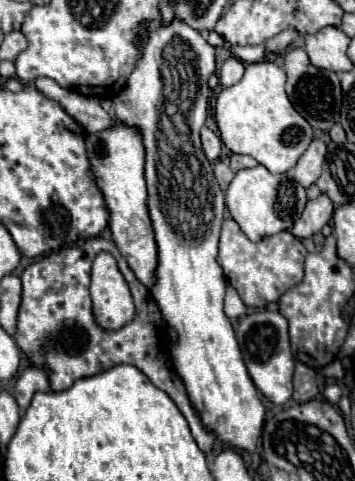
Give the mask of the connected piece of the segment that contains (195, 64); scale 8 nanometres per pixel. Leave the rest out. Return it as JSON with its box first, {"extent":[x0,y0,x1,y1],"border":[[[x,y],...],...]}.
{"extent":[36,16,266,464],"border":[[[158,16],[150,22],[144,22],[144,30],[146,30],[146,38],[142,40],[138,36],[134,40],[142,56],[136,60],[126,86],[114,98],[116,118],[110,118],[110,114],[101,107],[99,98],[88,98],[78,92],[66,90],[56,82],[50,82],[50,78],[38,78],[36,88],[48,98],[54,98],[56,102],[60,102],[60,106],[86,132],[102,132],[106,128],[112,128],[114,124],[138,128],[146,150],[144,178],[148,188],[148,212],[150,212],[156,248],[158,248],[158,266],[154,272],[154,284],[150,292],[158,302],[160,312],[168,322],[168,326],[172,326],[178,332],[178,342],[172,346],[172,356],[176,362],[174,368],[182,378],[186,392],[190,396],[190,402],[198,410],[204,426],[210,432],[214,432],[222,442],[234,444],[236,448],[242,448],[242,450],[250,450],[252,462],[258,464],[260,458],[254,450],[262,432],[266,410],[258,398],[258,390],[252,378],[248,376],[240,346],[234,336],[234,328],[222,310],[226,280],[220,264],[216,262],[216,256],[218,256],[220,224],[224,214],[224,194],[212,174],[212,166],[204,156],[202,144],[200,144],[200,128],[204,126],[208,116],[208,98],[210,98],[208,78],[214,72],[214,48],[204,40],[200,30],[188,26],[178,18],[174,18],[170,24],[164,24],[162,18]]]}

